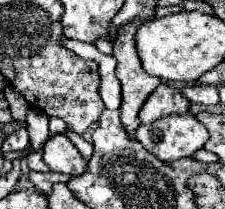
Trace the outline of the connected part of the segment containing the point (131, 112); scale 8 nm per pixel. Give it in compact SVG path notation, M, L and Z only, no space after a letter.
M131 22L129 26L125 26L125 30L121 30L121 34L113 44L113 56L117 58L115 76L121 82L121 96L123 96L119 108L121 124L131 140L135 138L135 130L139 126L137 112L141 110L145 98L155 90L155 86L161 84L159 78L149 76L145 74L145 70L141 70L133 42L133 34L139 26L141 22Z

